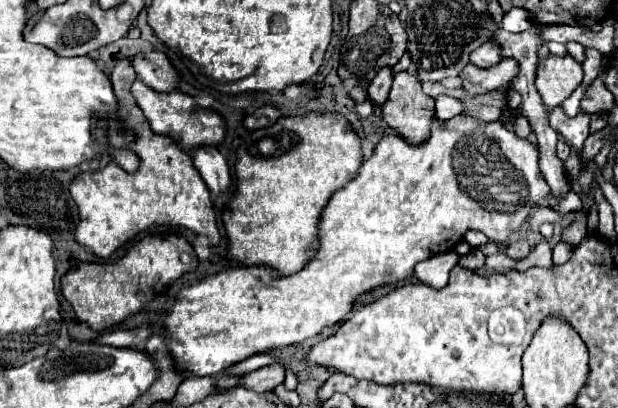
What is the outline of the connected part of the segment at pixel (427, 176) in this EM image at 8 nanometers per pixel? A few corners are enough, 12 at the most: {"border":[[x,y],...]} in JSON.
{"border":[[501,121],[385,135],[313,263],[179,291],[165,329],[215,377],[333,327],[471,229],[563,203]]}

